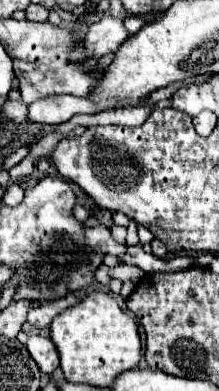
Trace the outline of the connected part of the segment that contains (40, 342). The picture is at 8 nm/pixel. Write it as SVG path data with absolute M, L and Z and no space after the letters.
M30 336L26 348L28 348L30 356L40 366L42 372L52 374L58 368L58 352L56 352L56 346L54 346L54 342L50 338Z

